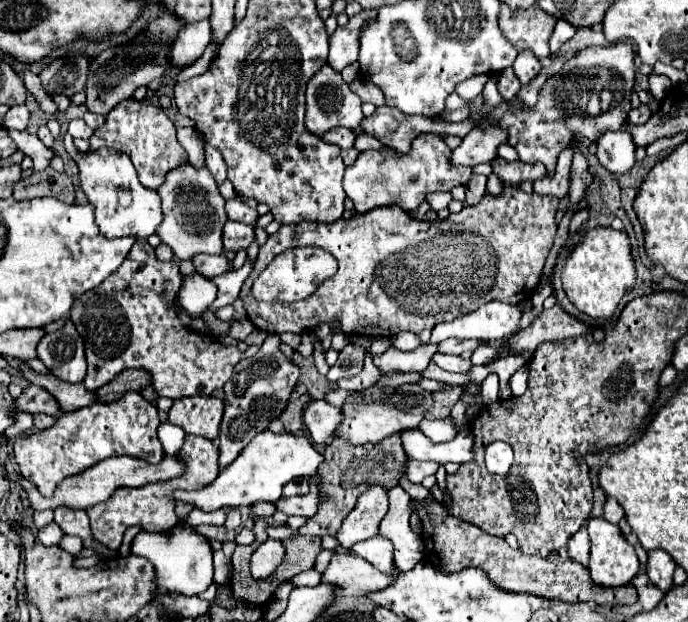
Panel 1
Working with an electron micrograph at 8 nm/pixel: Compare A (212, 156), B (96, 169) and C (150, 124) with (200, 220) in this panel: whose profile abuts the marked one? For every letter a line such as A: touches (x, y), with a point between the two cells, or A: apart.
A: touches (212, 174)
B: touches (161, 210)
C: touches (169, 171)

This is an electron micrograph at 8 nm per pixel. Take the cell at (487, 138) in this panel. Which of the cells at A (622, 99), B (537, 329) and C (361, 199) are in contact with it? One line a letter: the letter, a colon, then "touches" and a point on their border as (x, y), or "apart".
A: touches (501, 127)
B: apart
C: touches (455, 165)

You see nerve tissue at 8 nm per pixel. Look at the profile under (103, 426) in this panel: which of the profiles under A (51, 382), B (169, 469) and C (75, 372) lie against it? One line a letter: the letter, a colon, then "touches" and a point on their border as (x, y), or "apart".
A: touches (80, 408)
B: touches (80, 472)
C: apart

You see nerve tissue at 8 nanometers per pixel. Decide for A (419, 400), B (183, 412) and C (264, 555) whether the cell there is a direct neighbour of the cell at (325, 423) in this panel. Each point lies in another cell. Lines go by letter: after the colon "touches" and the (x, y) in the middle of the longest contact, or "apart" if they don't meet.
A: touches (340, 422)
B: apart
C: apart

